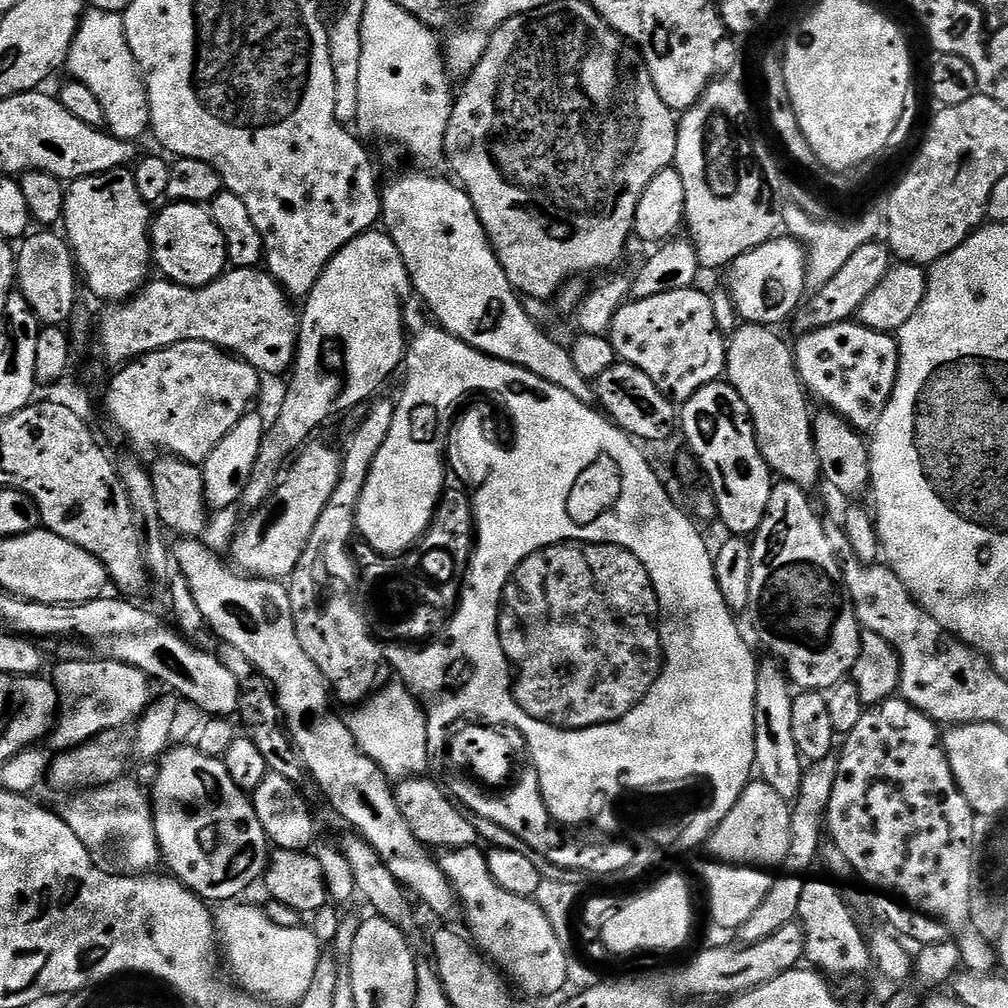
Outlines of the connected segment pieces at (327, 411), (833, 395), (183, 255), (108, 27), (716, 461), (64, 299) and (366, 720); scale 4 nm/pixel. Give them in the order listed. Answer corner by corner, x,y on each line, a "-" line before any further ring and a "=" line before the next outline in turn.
383,230
366,231
366,232
362,233
361,236
354,237
354,239
352,239
350,241
350,243
347,244
346,246
342,246
342,250
338,250
338,254
334,254
334,258
332,259
332,261
330,261
330,263
326,267
324,267
324,269
322,270
322,274
318,278
318,282
314,286
314,290
310,290
310,294
303,301
304,312
303,312
303,308
302,308
302,311
299,313
300,339
297,340
297,342
296,342
296,358
294,361
294,367
291,369
291,372
290,372
290,377
292,376
292,381
289,382
288,389
286,389
284,392
284,401
281,402
280,409
278,409
276,412
276,421
274,421
273,424
271,421
270,427
267,429
267,431
265,431
264,441
262,442
262,450
258,450
258,462
254,462
254,474
250,478
250,482
248,483
248,485
246,487
244,487
244,494
242,497
243,507
245,507
245,506
248,507
248,510
255,510
255,509
259,508
260,505
263,504
264,501
267,500
269,496
271,496
272,491
274,491
277,484
280,483
280,481
282,479
282,469
285,467
285,465
287,465
289,463
290,457
297,450
303,449
305,447
305,445
307,445
309,443
310,437
308,437
308,435
310,435
311,432
315,430
315,428
322,427
323,424
326,423
327,420
330,419
331,416
335,414
335,412
348,412
351,410
351,408
358,407
360,403
362,403
361,405
363,405
365,402
371,401
373,399
373,397
375,397
377,395
377,393
379,393
376,391
378,391
379,388
382,387
383,384
386,383
387,380
390,379
391,376
395,374
396,367
398,367
399,364
401,367
401,365
403,365
405,363
405,360
406,360
406,336
405,336
405,340
404,340
404,308
403,308
403,304
404,304
404,299
406,299
408,296
408,292
409,292
409,296
410,296
410,293
412,291
413,291
412,282
411,282
411,280
408,279
408,271
406,270
406,266
404,265
404,259
402,258
402,254
398,254
398,246
394,246
394,242
391,240
391,238
388,237
388,233
383,231
=
845,322
822,326
813,332
803,333
799,339
800,341
794,344
794,355
804,391
815,403
817,400
820,406
844,417
846,423
851,424
857,432
871,433
876,423
882,418
882,410
886,410
898,376
900,346
897,337
890,332
870,330
865,324
859,322
=
179,202
165,203
159,211
150,229
152,262
157,269
160,267
159,275
187,288
201,288
223,276
229,267
226,238
222,238
222,230
214,226
211,211
203,204
=
95,10
85,11
80,25
76,31
76,37
71,44
68,54
66,70
73,79
81,81
97,95
102,104
107,131
119,140
139,141
143,132
149,131
152,119
150,118
150,106
148,105
148,92
144,89
144,78
136,66
136,59
126,42
126,26
123,15
119,12
98,12
=
723,379
702,386
702,390
698,390
690,399
683,401
678,412
678,428
681,433
684,431
684,438
688,442
689,450
693,452
691,455
699,471
701,468
708,475
707,487
716,500
716,515
719,523
724,523
729,528
727,531
733,536
751,537
764,521
766,506
770,502
772,493
774,473
758,450
756,431
746,410
746,402
738,398
738,390
734,390
732,385
=
52,230
36,231
19,245
21,248
16,252
15,283
18,285
18,291
26,298
26,302
30,302
32,313
41,325
64,326
69,323
72,312
78,307
76,301
78,269
74,253
63,235
55,236
52,233
55,231
=
402,682
388,684
372,693
363,704
353,707
346,723
354,742
376,763
389,781
420,778
429,771
428,719
419,700

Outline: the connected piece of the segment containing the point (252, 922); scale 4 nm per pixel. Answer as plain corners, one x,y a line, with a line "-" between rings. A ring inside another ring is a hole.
228,902
223,905
221,912
215,913
214,919
222,941
222,960
228,963
232,976
248,995
263,998
269,1005
292,1004
299,1005
302,994
306,994
306,986
314,979
314,970
318,970
318,962
322,955
316,936
307,926
286,929
272,922
263,907
255,908
244,902

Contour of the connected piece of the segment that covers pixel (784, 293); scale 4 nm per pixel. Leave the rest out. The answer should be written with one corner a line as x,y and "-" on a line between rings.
787,234
781,235
779,238
768,240
762,246
742,254
727,269
726,275
728,275
726,291
732,295
736,315
741,321
749,324
780,326
787,316
789,319
795,313
806,296
807,258
805,246

